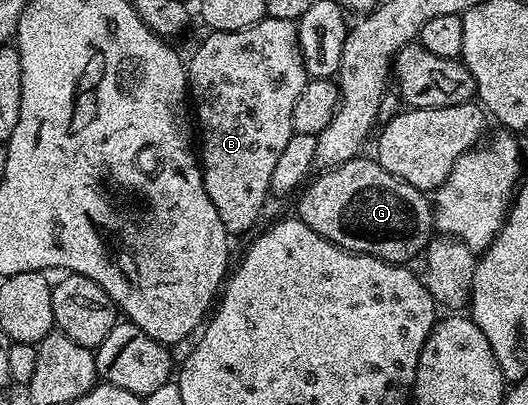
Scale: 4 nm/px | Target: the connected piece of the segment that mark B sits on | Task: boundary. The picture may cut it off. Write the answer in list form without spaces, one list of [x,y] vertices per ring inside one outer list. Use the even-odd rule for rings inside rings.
[[[267,16],[256,22],[256,26],[248,26],[248,30],[210,32],[195,50],[194,57],[188,60],[188,96],[200,133],[204,190],[208,190],[208,198],[212,198],[212,206],[216,206],[216,214],[220,214],[220,222],[224,222],[231,237],[237,238],[257,222],[266,196],[271,195],[272,170],[276,167],[276,158],[280,158],[284,146],[288,146],[288,138],[294,136],[292,110],[307,83],[297,23],[284,18]]]

